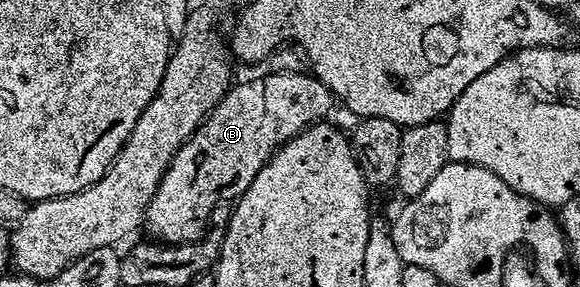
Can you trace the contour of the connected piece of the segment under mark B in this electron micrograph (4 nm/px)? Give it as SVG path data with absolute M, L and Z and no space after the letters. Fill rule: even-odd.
M309 71L270 72L267 76L258 76L243 84L235 83L226 91L224 98L220 98L217 106L202 119L202 125L186 139L184 146L176 150L164 170L162 181L158 183L156 194L146 207L145 231L150 231L155 241L166 246L181 246L201 240L207 235L206 223L217 210L218 204L225 200L233 201L244 190L248 190L252 178L268 163L270 157L296 133L309 128L311 124L325 121L334 104L334 93Z

